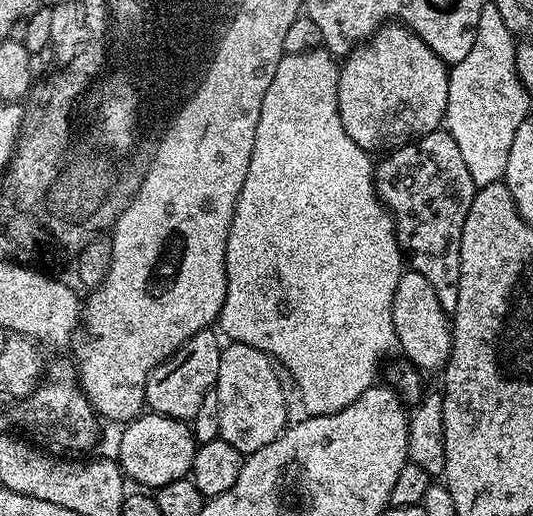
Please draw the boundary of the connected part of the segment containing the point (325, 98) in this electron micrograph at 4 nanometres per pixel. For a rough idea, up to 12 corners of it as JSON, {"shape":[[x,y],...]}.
{"shape":[[340,64],[261,95],[217,327],[308,416],[376,386],[405,252]]}

